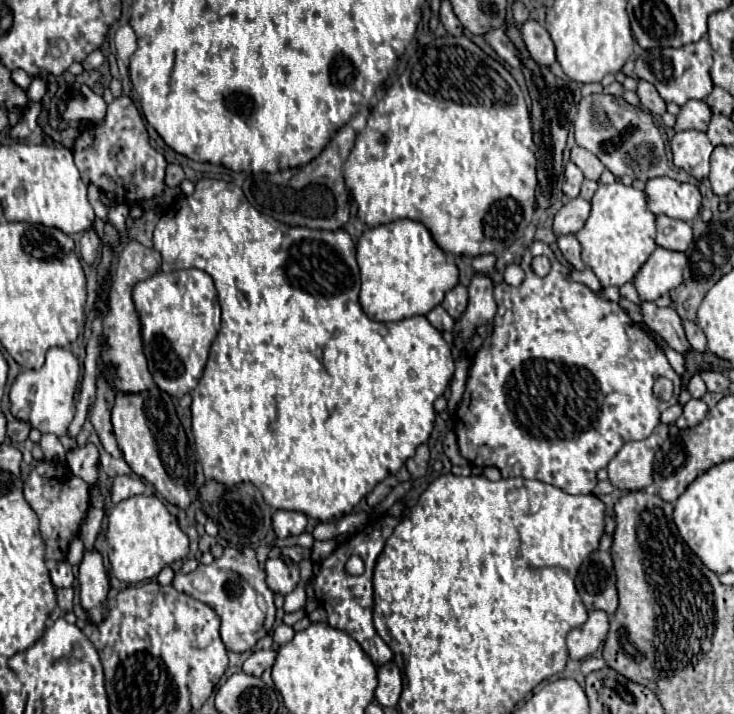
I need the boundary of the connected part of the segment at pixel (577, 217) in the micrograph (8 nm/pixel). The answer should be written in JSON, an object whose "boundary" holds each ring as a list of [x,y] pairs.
{"boundary":[[[575,197],[571,201],[567,201],[561,211],[555,215],[555,223],[553,229],[557,235],[567,235],[567,233],[577,233],[591,211],[591,203],[585,201],[583,197]]]}

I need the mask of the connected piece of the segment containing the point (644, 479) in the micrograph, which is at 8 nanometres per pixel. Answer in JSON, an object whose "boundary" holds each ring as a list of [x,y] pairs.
{"boundary":[[[659,423],[649,439],[629,441],[609,461],[609,481],[623,491],[645,489],[653,483],[653,453],[667,439],[667,425]]]}

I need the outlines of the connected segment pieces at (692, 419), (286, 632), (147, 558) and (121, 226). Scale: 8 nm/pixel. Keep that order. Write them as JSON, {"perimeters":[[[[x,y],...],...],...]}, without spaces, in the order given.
{"perimeters":[[[[691,399],[685,407],[683,407],[683,415],[677,421],[679,429],[685,427],[695,427],[697,423],[701,423],[701,419],[705,419],[707,415],[707,405],[701,399]]],[[[284,623],[277,626],[273,631],[273,640],[279,645],[289,642],[295,635],[295,631],[291,626]]],[[[135,495],[117,503],[107,515],[107,555],[111,561],[111,573],[119,581],[141,583],[175,561],[181,561],[189,553],[189,539],[179,529],[177,519],[167,507],[153,495]]],[[[113,205],[109,211],[109,221],[111,221],[111,225],[117,227],[119,235],[123,235],[123,231],[125,231],[127,215],[129,215],[129,207],[125,207],[125,205]]]]}

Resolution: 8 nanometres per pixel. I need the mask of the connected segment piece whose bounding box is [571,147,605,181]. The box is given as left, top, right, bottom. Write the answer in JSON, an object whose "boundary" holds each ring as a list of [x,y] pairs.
{"boundary":[[[573,147],[571,149],[571,161],[583,171],[585,179],[599,179],[599,175],[605,171],[605,165],[589,151],[585,151],[583,147]]]}

